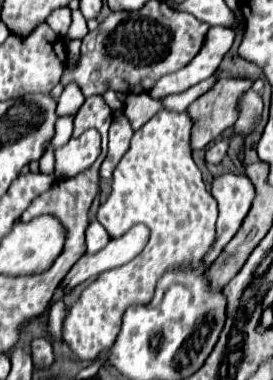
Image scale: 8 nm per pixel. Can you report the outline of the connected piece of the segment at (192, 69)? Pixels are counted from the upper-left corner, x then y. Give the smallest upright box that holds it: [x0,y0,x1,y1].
[149,27,235,99]

